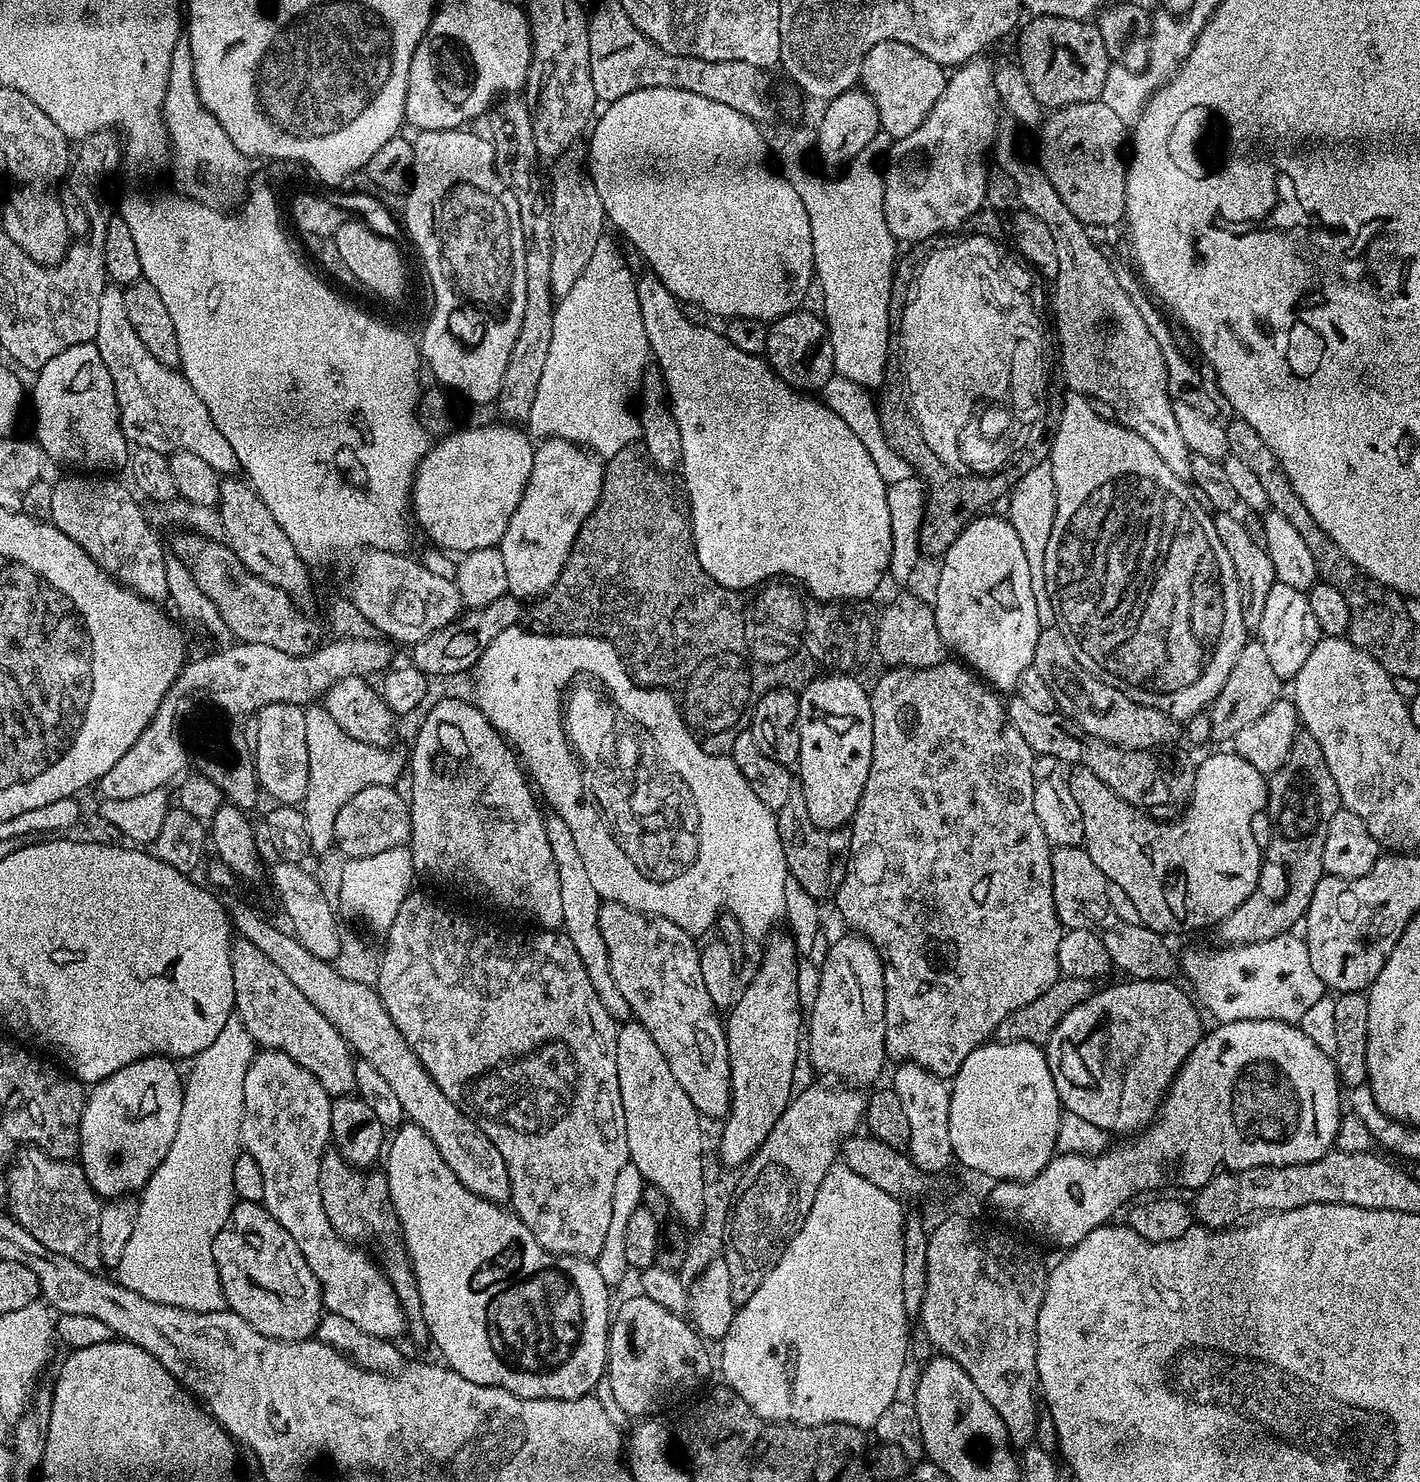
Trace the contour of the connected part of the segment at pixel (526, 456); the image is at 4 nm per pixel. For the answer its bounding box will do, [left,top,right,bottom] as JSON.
[414,422,534,554]

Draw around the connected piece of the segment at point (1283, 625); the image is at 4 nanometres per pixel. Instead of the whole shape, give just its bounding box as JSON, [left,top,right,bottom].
[1258,581,1322,680]

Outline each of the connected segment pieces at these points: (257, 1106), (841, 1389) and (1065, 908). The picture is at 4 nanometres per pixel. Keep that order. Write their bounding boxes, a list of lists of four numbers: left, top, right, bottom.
[[240,1050,406,1341],[720,1162,910,1430],[1050,847,1176,980]]

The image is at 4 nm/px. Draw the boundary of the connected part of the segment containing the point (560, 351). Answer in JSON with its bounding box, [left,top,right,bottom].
[536,234,650,458]

